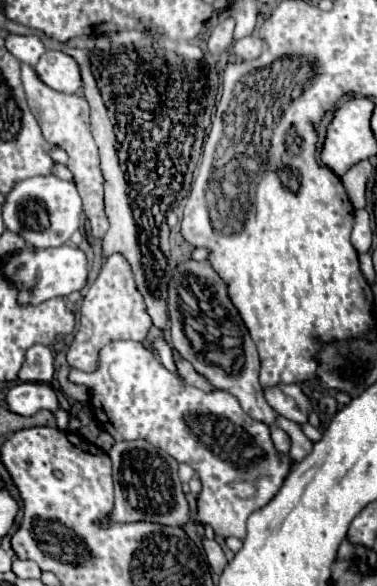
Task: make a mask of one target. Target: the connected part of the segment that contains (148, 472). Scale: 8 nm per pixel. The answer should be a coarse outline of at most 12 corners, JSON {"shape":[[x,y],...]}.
{"shape":[[145,440],[115,442],[115,506],[103,524],[183,528],[177,460]]}

